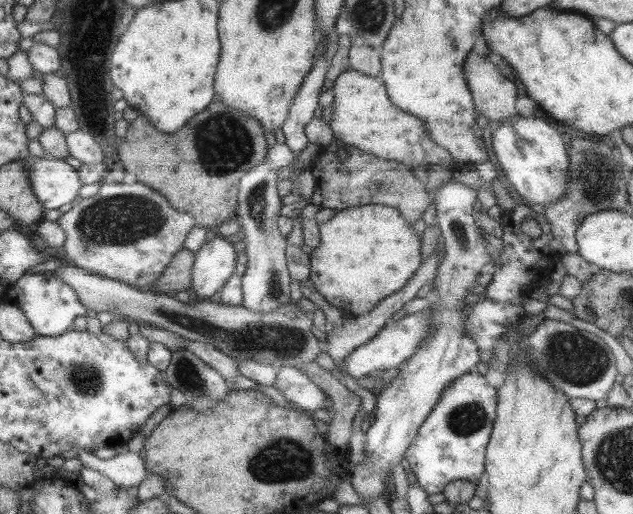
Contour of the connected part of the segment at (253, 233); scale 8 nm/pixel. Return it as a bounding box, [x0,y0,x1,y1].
[236,142,296,313]

